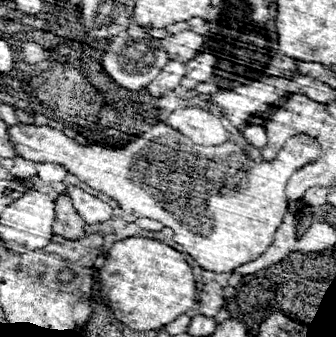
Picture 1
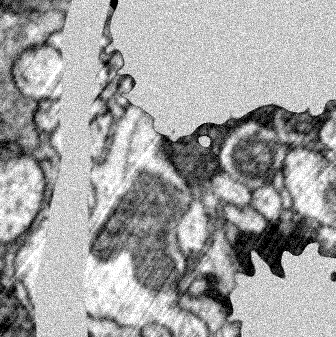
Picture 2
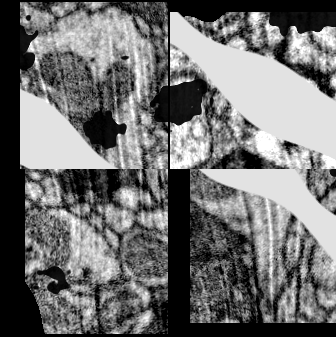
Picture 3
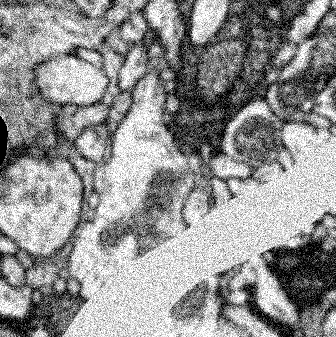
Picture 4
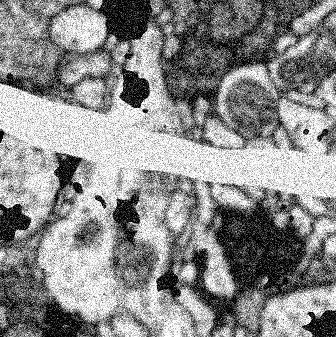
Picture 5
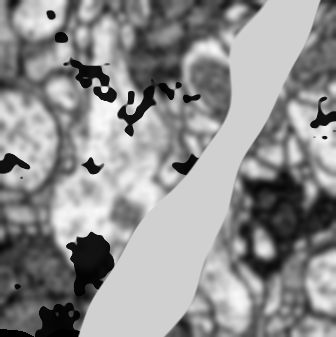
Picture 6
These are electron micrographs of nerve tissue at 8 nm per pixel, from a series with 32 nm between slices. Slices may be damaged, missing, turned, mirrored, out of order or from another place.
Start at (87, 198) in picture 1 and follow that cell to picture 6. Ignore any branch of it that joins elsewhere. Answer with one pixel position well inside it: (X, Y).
(62, 92)

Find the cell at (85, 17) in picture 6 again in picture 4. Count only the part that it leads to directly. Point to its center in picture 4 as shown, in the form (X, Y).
(136, 64)

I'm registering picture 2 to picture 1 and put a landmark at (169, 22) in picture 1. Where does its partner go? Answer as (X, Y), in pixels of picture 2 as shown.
(289, 184)

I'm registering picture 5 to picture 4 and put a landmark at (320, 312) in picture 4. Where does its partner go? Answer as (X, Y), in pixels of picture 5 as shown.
(260, 295)

